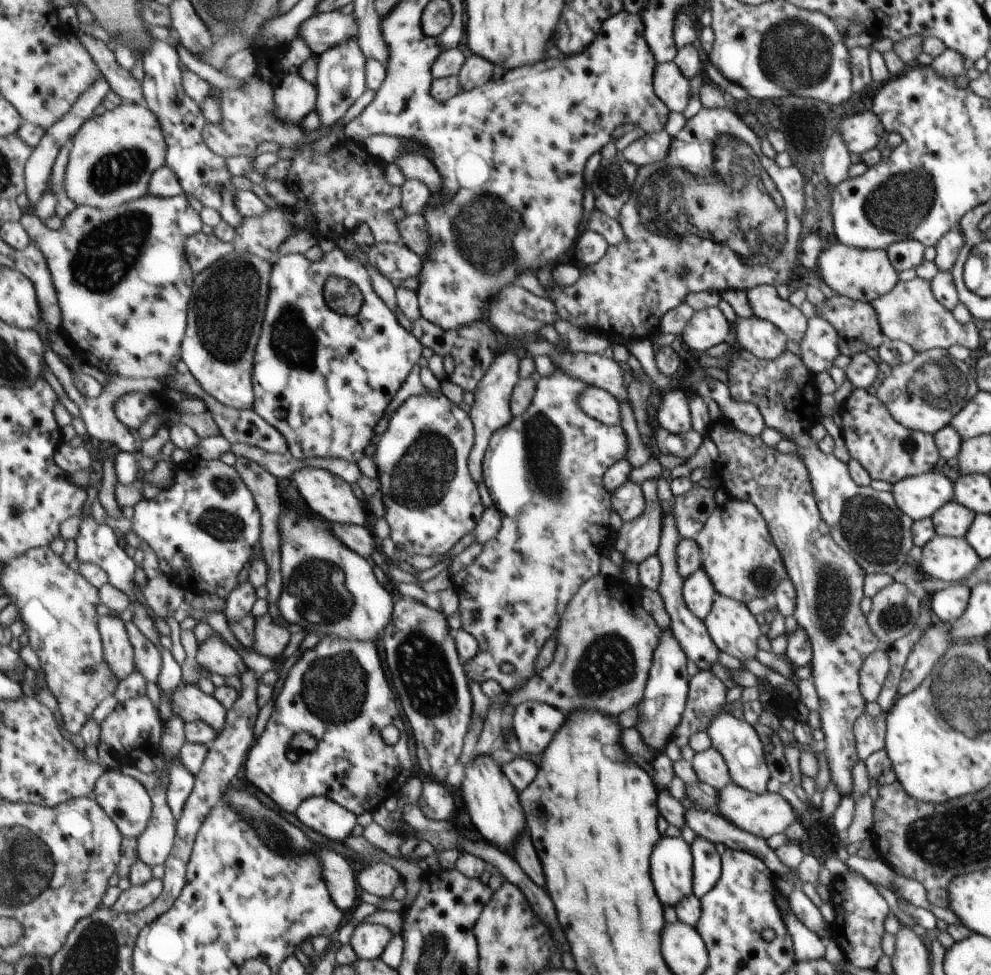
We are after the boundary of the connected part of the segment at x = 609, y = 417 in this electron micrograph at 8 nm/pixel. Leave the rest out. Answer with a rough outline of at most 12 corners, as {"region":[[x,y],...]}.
{"region":[[587,385],[578,407],[607,426],[620,422],[614,395]]}

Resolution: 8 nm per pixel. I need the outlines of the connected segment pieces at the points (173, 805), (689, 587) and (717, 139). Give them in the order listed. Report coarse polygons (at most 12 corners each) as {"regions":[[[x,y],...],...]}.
{"regions":[[[181,756],[169,764],[167,804],[176,818],[195,787]],[[699,568],[682,582],[686,607],[699,620],[717,592]],[[701,106],[638,167],[625,240],[543,287],[649,339],[689,292],[786,284],[803,176]]]}

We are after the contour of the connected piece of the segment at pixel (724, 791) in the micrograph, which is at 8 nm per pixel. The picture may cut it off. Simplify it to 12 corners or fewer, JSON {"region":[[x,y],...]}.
{"region":[[732,782],[716,791],[716,812],[765,840],[795,820],[778,793]]}

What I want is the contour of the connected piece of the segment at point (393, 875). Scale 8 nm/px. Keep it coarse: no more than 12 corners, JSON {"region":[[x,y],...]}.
{"region":[[377,862],[359,873],[363,890],[391,899],[399,884],[399,871]]}

